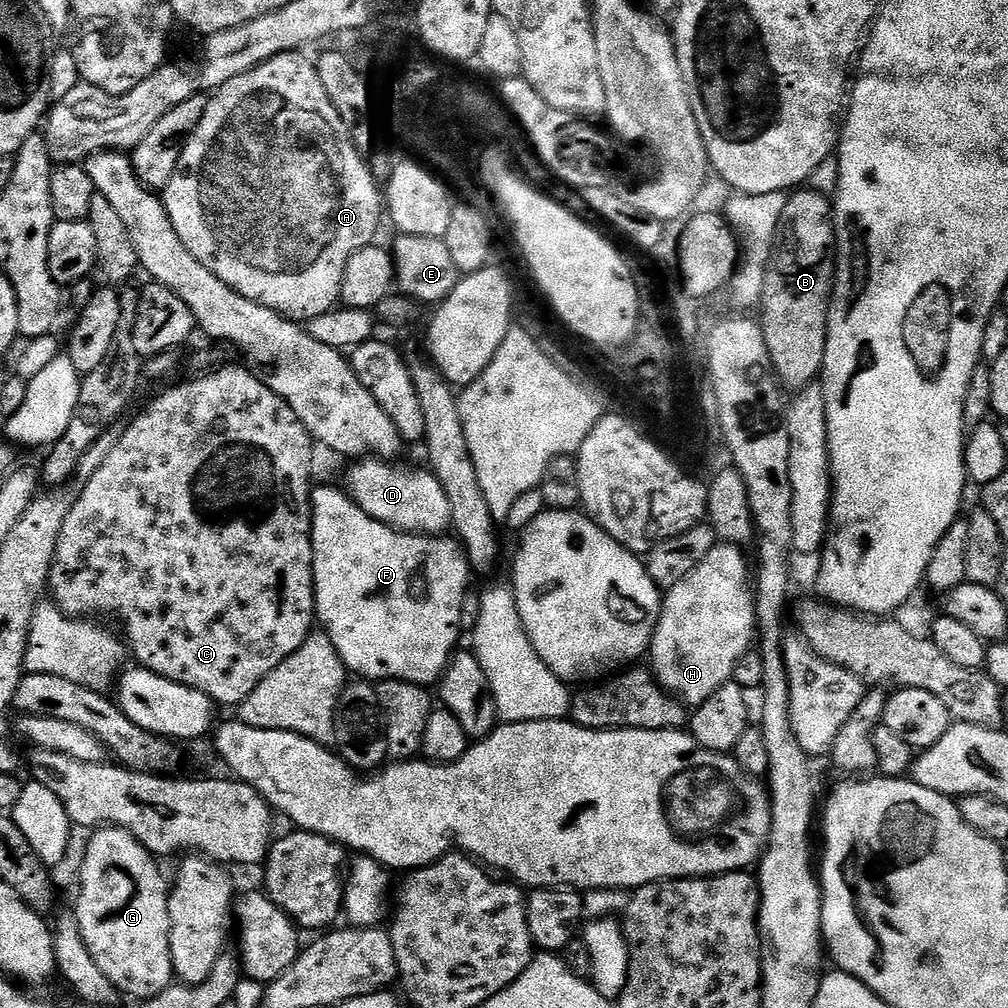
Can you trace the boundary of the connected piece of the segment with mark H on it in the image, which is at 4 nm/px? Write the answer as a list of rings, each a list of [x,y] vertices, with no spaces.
[[[718,542],[714,546],[714,550],[710,550],[710,554],[706,554],[706,558],[702,558],[702,562],[698,562],[696,569],[690,574],[686,574],[686,578],[682,578],[682,582],[678,582],[678,586],[667,589],[660,605],[660,617],[652,635],[652,647],[650,649],[652,664],[650,663],[650,671],[655,676],[657,684],[665,692],[675,696],[677,700],[685,705],[695,706],[706,702],[706,698],[710,698],[710,694],[714,694],[714,690],[718,690],[723,684],[729,683],[732,680],[732,671],[738,662],[738,658],[742,658],[742,654],[746,654],[753,647],[754,637],[758,632],[756,626],[756,598],[754,595],[754,584],[750,579],[750,568],[748,572],[748,560],[740,552],[743,551],[735,544]]]

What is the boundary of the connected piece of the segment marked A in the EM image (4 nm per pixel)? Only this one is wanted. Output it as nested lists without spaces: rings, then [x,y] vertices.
[[[287,52],[270,58],[262,66],[250,70],[246,74],[238,74],[238,78],[226,82],[226,86],[215,89],[211,93],[206,114],[202,122],[194,130],[194,134],[184,144],[182,158],[178,158],[178,170],[174,170],[174,178],[162,190],[162,199],[166,206],[166,214],[170,214],[170,222],[174,222],[174,230],[178,238],[182,238],[182,246],[210,270],[226,286],[238,290],[246,298],[258,302],[262,306],[270,306],[270,310],[281,312],[290,320],[307,322],[337,307],[342,290],[342,274],[346,270],[346,262],[358,250],[377,239],[376,231],[380,228],[380,212],[382,216],[382,188],[376,185],[372,172],[368,169],[365,157],[354,146],[348,133],[348,127],[342,122],[338,110],[330,102],[326,90],[322,90],[322,82],[316,73],[316,65],[307,60],[300,52]]]

